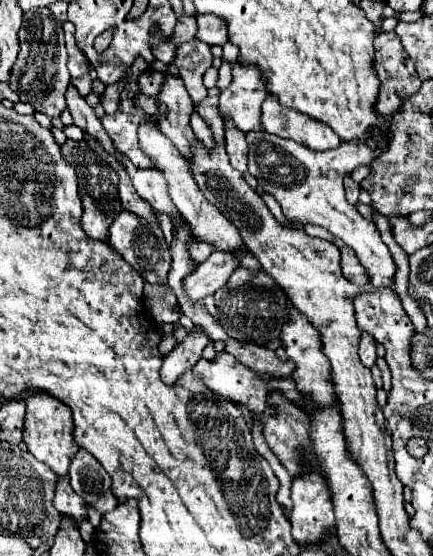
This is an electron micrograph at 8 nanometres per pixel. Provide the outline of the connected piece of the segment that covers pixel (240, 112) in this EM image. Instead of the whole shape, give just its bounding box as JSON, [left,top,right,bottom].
[219,66,267,130]

